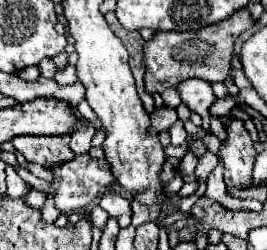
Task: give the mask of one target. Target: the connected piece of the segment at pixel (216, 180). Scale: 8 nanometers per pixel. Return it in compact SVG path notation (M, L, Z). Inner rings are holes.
M219 163L207 177L207 191L205 191L207 199L213 199L221 205L225 205L227 209L245 209L247 199L235 199L227 193L227 187L223 183L223 165Z

